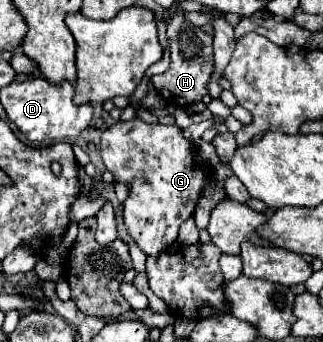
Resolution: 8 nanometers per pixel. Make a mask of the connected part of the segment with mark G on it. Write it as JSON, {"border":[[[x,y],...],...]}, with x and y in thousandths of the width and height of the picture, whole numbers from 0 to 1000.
{"border":[[[409,345],[396,357],[372,351],[334,380],[322,380],[310,409],[310,456],[328,497],[341,497],[365,532],[384,532],[396,544],[396,579],[384,591],[390,673],[458,749],[495,749],[545,708],[563,649],[601,632],[601,608],[644,538],[656,491],[619,462],[601,421],[563,398],[563,380],[545,363],[452,363],[427,345]]]}

